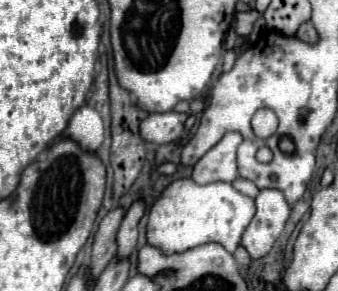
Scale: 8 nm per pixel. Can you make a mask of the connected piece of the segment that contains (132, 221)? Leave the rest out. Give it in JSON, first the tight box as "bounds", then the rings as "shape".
{"bounds":[116,207,142,255],"shape":[[[130,207],[120,231],[118,231],[118,253],[116,255],[130,255],[132,249],[136,247],[136,239],[138,239],[138,223],[142,219],[142,211],[138,207]]]}

